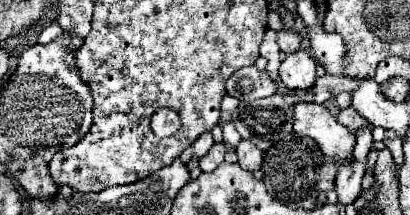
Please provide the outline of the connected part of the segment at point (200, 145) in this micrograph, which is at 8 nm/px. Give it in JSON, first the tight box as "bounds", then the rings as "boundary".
{"bounds":[180,131,214,163],"boundary":[[[206,131],[206,133],[202,133],[188,149],[184,149],[182,151],[182,155],[180,155],[180,159],[184,161],[184,163],[188,163],[192,157],[202,157],[202,155],[206,155],[208,151],[210,151],[210,147],[212,147],[212,143],[214,143],[214,139],[212,139],[212,133],[210,131]]]}

